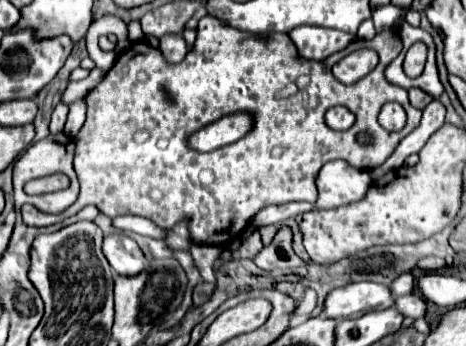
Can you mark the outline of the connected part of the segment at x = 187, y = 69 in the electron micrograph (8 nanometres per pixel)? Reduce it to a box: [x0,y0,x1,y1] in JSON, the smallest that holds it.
[22,16,422,246]

